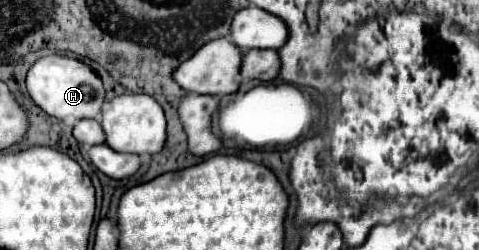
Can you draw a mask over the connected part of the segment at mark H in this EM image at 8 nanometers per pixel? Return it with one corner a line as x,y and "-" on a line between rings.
65,55
41,57
27,73
27,89
33,97
33,101
51,117
83,119
73,129
73,137
81,145
105,143
105,131
95,121
95,117
99,117
103,101
105,101
105,87
103,87
101,77
89,65
85,65
79,59
65,57

